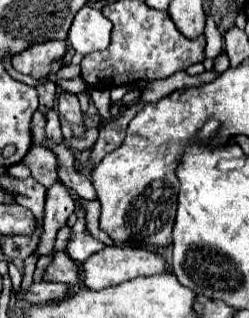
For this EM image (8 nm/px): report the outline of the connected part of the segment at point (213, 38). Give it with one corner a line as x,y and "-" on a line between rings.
211,17
206,18
204,35
206,37
206,58
214,59
218,55
225,53
225,50
223,50
223,37
218,31
216,23

